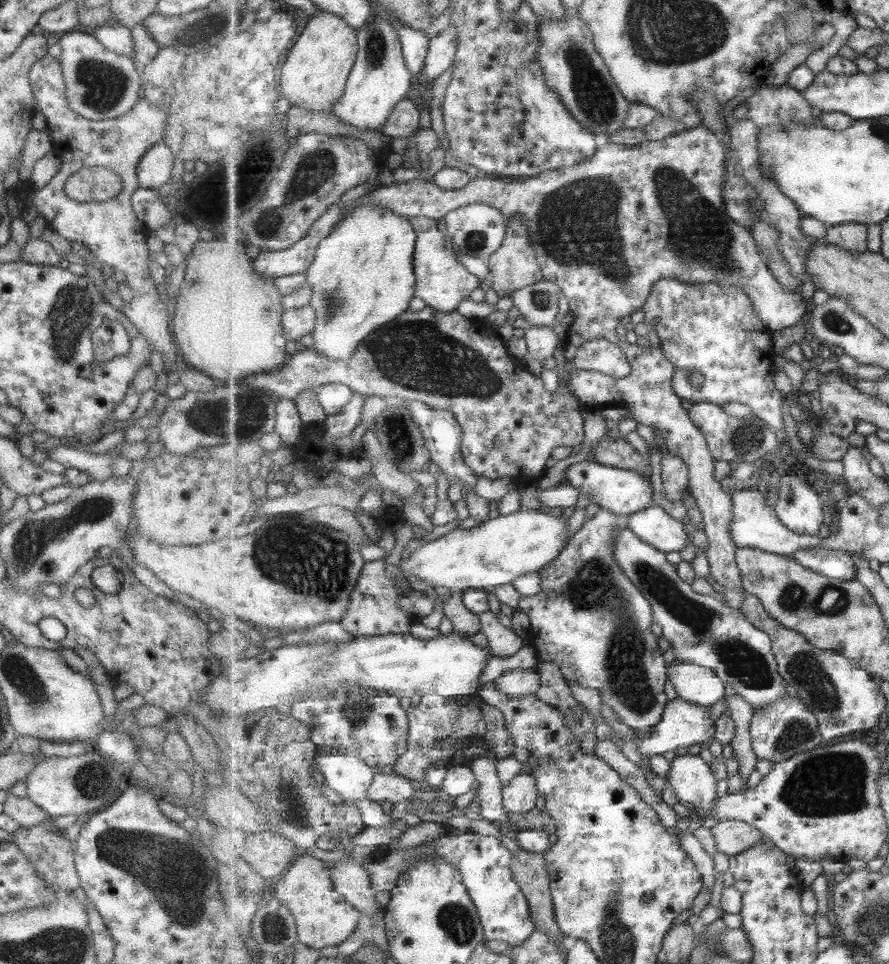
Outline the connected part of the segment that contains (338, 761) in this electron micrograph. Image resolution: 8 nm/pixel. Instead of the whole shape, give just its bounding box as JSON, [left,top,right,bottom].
[314,747,376,801]

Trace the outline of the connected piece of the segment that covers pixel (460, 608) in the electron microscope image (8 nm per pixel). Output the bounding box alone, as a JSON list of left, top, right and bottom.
[443,592,482,638]

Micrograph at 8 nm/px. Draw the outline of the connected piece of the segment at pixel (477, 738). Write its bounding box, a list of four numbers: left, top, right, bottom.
[395,693,516,784]

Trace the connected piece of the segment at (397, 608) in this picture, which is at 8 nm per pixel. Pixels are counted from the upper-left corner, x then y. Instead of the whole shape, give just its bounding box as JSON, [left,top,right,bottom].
[341,560,415,637]

